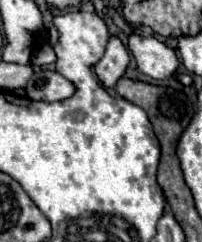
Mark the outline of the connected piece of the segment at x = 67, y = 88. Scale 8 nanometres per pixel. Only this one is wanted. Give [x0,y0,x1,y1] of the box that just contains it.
[26,70,76,102]

